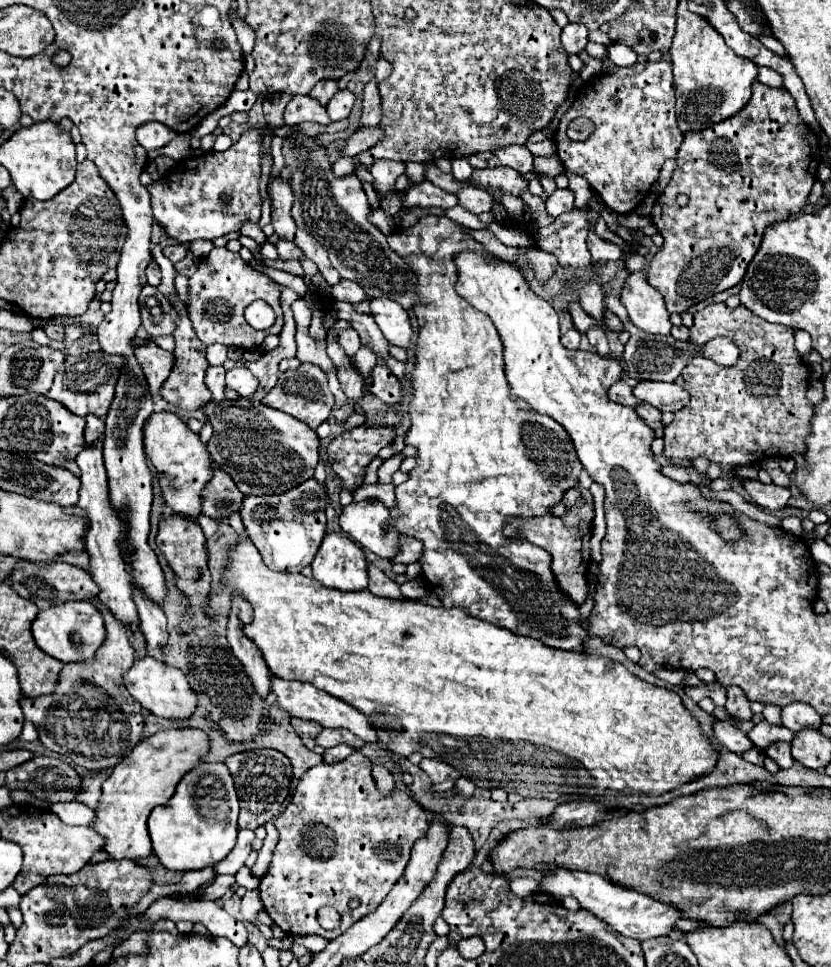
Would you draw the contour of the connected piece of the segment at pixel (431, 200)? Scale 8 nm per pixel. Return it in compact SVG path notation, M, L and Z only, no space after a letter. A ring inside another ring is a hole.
M423 181L419 187L413 187L405 193L403 197L403 205L405 207L441 207L441 209L449 209L455 207L459 203L455 193L447 193L439 187L435 187L433 183Z

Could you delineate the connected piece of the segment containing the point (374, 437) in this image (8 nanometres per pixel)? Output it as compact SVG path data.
M383 425L383 427L357 427L351 431L345 431L341 435L337 435L335 439L331 439L331 443L327 445L327 457L329 463L333 467L333 471L339 475L341 485L349 491L355 491L363 485L365 479L365 469L367 465L375 459L375 455L383 449L389 447L395 439L395 427Z

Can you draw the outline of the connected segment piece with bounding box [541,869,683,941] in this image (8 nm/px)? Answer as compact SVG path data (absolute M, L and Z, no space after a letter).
M567 869L549 871L549 873L543 873L541 889L555 897L567 897L567 895L575 897L579 901L581 909L585 909L585 911L593 913L595 917L599 917L601 921L605 921L613 931L617 931L625 937L637 939L637 941L661 937L673 929L675 921L683 919L683 917L679 917L679 911L675 911L675 907L659 903L659 901L655 901L643 893L637 893L633 889L617 887L609 879L603 879L601 875L595 875L595 873L567 871Z

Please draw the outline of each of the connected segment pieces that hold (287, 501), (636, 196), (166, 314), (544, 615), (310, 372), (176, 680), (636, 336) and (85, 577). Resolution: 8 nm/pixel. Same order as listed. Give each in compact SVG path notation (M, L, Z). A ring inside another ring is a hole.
M309 479L283 495L245 497L241 507L241 519L249 539L259 549L265 565L271 571L297 573L313 561L321 539L325 537L325 507L325 489L315 479Z
M661 59L617 67L615 73L599 73L589 79L579 91L589 93L579 93L575 97L561 117L557 133L565 133L575 117L589 117L591 123L595 123L595 129L585 141L569 141L567 137L557 139L559 159L565 163L567 171L585 177L611 211L625 215L641 205L651 185L657 181L661 165L667 159L677 157L679 145L683 143L683 133L677 131L671 63Z
M145 285L139 295L139 305L141 305L143 327L151 337L171 335L175 331L177 313L157 287Z
M427 215L421 217L415 225L411 227L395 227L393 233L387 237L389 247L415 271L417 275L417 293L419 293L419 303L413 307L417 323L419 323L419 337L417 337L417 345L415 345L415 369L411 371L411 429L407 431L407 445L413 445L419 451L419 461L415 465L415 469L409 473L409 479L403 485L395 487L397 493L397 507L391 509L391 517L395 521L395 527L399 527L399 531L403 535L413 535L415 539L419 539L425 545L423 557L421 557L421 567L423 567L423 577L427 579L427 587L429 591L437 593L439 599L443 601L443 607L459 607L465 609L469 615L479 617L483 621L489 621L493 625L505 627L509 631L513 631L515 635L525 635L525 637L533 637L543 641L545 645L553 645L557 649L563 651L571 651L575 649L575 645L583 645L583 639L587 637L587 631L583 629L583 623L579 621L579 607L575 603L571 603L569 599L565 599L565 595L561 595L561 591L557 589L557 583L551 575L549 569L549 559L551 555L527 541L517 543L515 539L507 539L503 535L503 523L507 523L509 517L537 517L537 515L545 515L549 513L549 507L561 501L561 495L565 493L565 489L575 487L577 477L583 469L583 465L577 459L577 453L573 449L571 437L567 435L567 431L553 421L547 415L539 415L537 411L533 411L527 403L523 403L523 399L515 399L511 397L509 391L509 383L505 379L505 371L503 371L503 361L501 361L501 341L499 341L499 333L493 327L491 319L487 319L487 315L483 315L481 311L475 311L465 299L461 299L455 293L455 283L457 283L457 267L453 263L453 259L463 253L463 251L477 251L483 255L483 245L477 243L473 237L469 237L469 233L465 233L463 227L459 227L455 221L443 217L443 215Z
M303 363L297 369L289 369L285 373L279 373L279 381L277 385L261 399L263 405L279 409L303 423L307 423L311 429L317 429L323 421L329 419L329 413L333 409L333 393L327 385L327 375L317 367L317 365L309 365Z
M153 657L135 661L131 671L127 671L127 675L125 675L125 683L127 683L129 693L141 703L141 707L145 707L147 711L151 711L157 717L183 721L183 719L189 719L197 709L197 693L191 689L185 673L175 667L169 667L163 661L157 661Z
M625 321L625 329L629 331L629 341L625 345L621 363L623 373L635 381L667 381L673 383L687 365L691 355L697 355L699 349L689 341L675 341L671 335L651 335L647 331L639 331L631 321Z
M17 561L13 573L11 573L11 587L25 599L31 599L41 611L55 607L65 601L89 601L99 595L97 583L91 579L91 575L79 567L67 565L67 563L27 563L27 561Z

